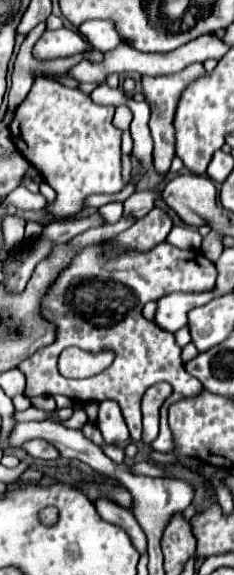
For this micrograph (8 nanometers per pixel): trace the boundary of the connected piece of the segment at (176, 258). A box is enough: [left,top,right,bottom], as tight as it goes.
[19,242,217,452]

